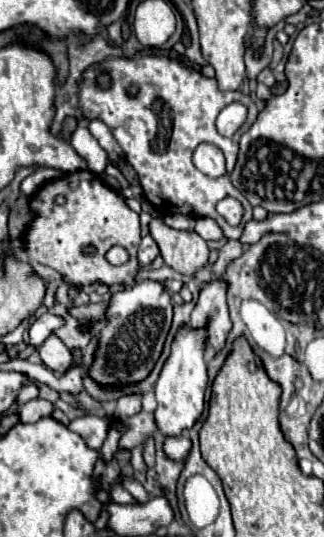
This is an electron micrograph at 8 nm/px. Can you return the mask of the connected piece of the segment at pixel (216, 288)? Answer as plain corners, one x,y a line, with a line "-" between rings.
215,276
199,292
199,300
191,314
191,326
205,326
209,322
209,342
215,352
225,346
227,332
231,330
229,310
227,310
227,282
223,276

